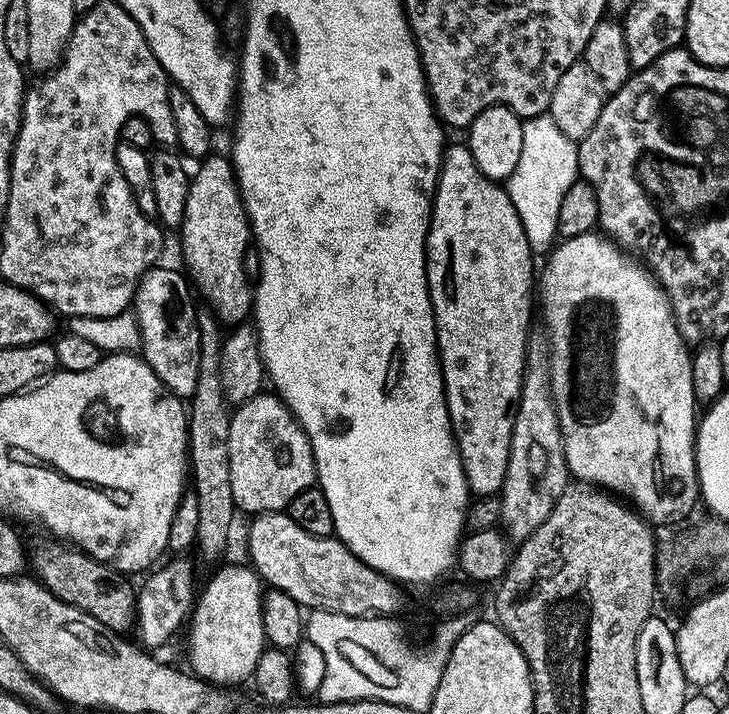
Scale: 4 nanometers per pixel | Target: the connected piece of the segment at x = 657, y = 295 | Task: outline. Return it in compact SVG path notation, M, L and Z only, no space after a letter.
M595 231L575 236L557 243L547 257L544 277L538 280L538 304L544 307L544 324L548 327L548 374L552 393L552 405L556 407L556 418L560 423L560 438L564 446L564 462L569 473L572 472L584 486L595 486L607 490L617 497L630 502L631 507L649 521L672 520L684 512L684 507L697 495L696 483L696 430L698 427L698 403L691 382L690 348L680 337L676 320L672 316L672 303L668 295L656 282L655 276L643 263L625 254L615 243L609 242Z

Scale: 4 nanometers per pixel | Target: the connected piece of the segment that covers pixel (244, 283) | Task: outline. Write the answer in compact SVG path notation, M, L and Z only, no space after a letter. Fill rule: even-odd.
M209 155L199 161L200 169L191 173L186 194L186 210L178 229L180 252L184 255L183 267L194 285L195 291L204 295L207 307L213 316L224 326L240 326L254 312L254 288L248 284L248 272L244 269L244 255L250 252L250 225L244 212L244 199L240 197L240 188L236 184L236 173L231 159L227 155Z

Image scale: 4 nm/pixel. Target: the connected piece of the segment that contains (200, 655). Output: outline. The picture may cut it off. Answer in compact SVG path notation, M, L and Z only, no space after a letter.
M228 564L212 576L212 581L204 588L200 597L194 600L190 612L188 628L188 660L192 663L191 671L201 680L217 686L240 684L251 681L252 672L266 647L263 632L263 608L261 606L262 581L251 567L243 568L240 564Z

